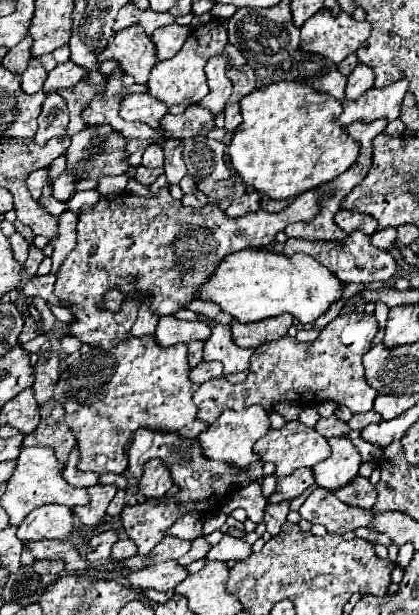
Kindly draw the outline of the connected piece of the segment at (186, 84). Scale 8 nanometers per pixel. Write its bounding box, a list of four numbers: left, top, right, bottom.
[147,20,227,106]

